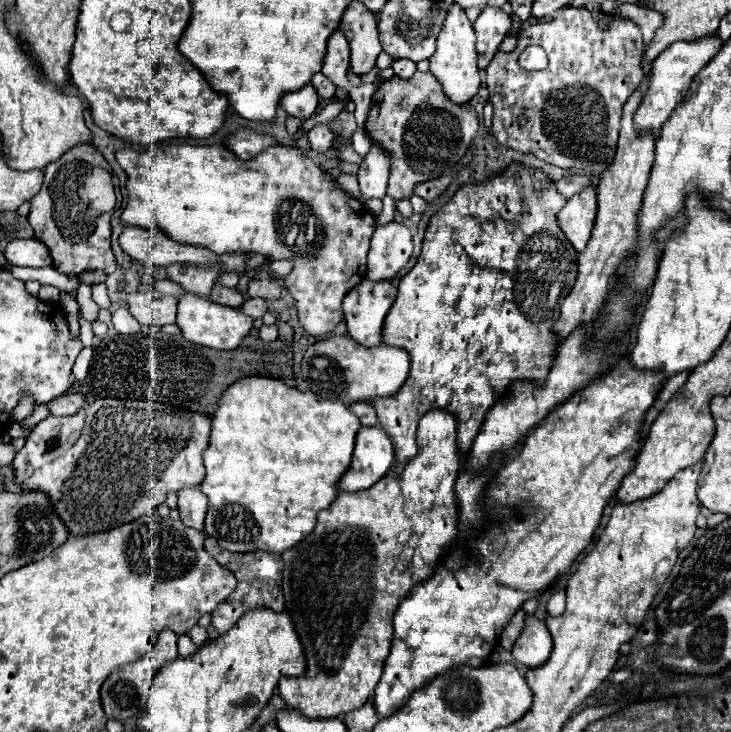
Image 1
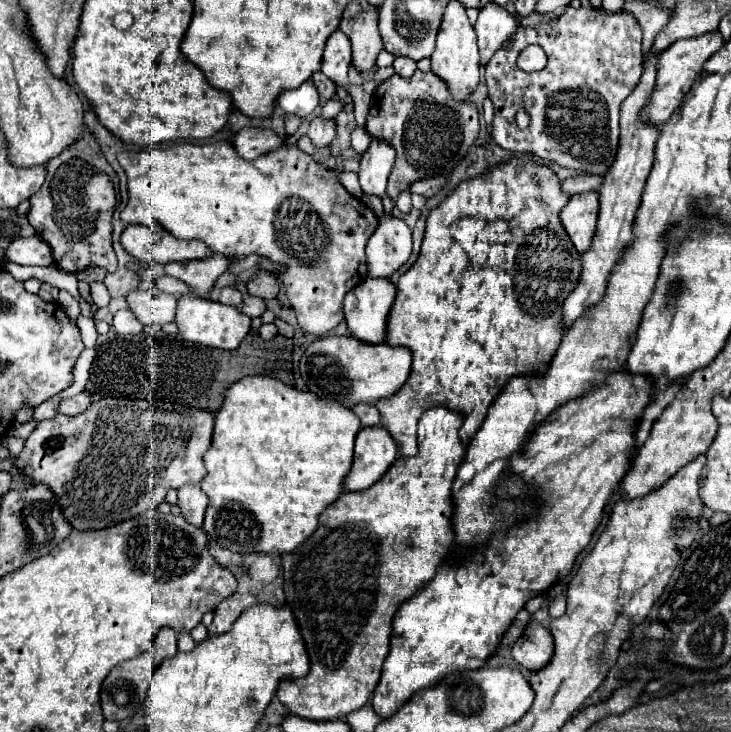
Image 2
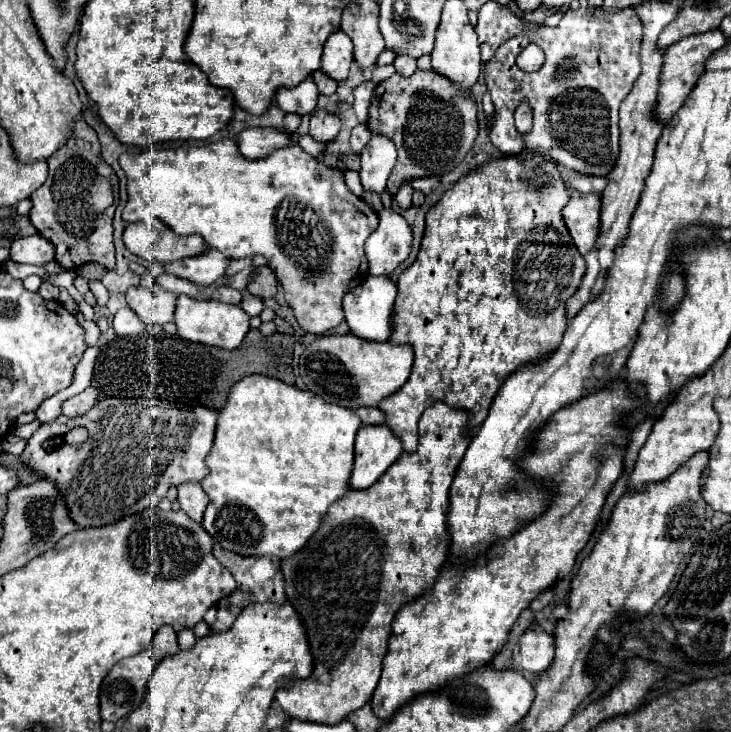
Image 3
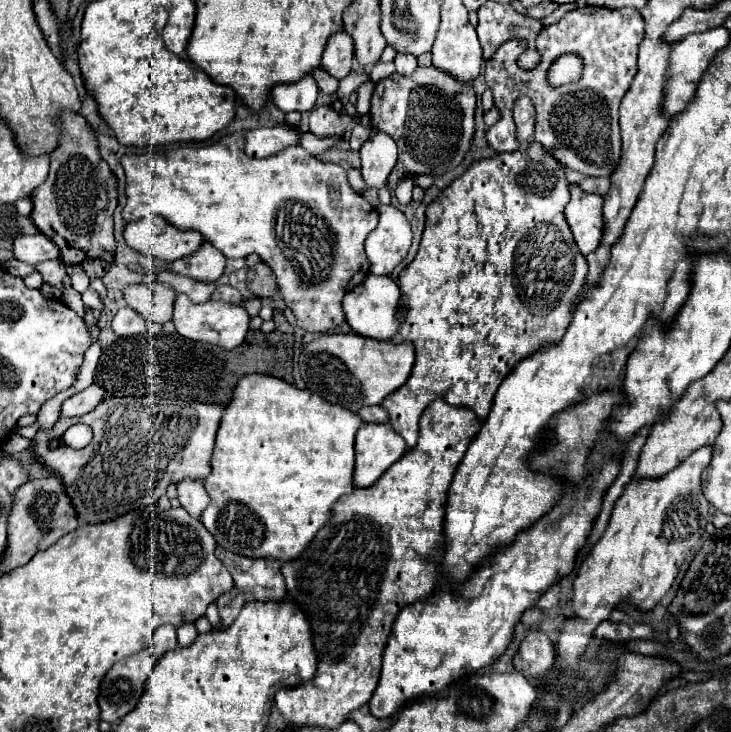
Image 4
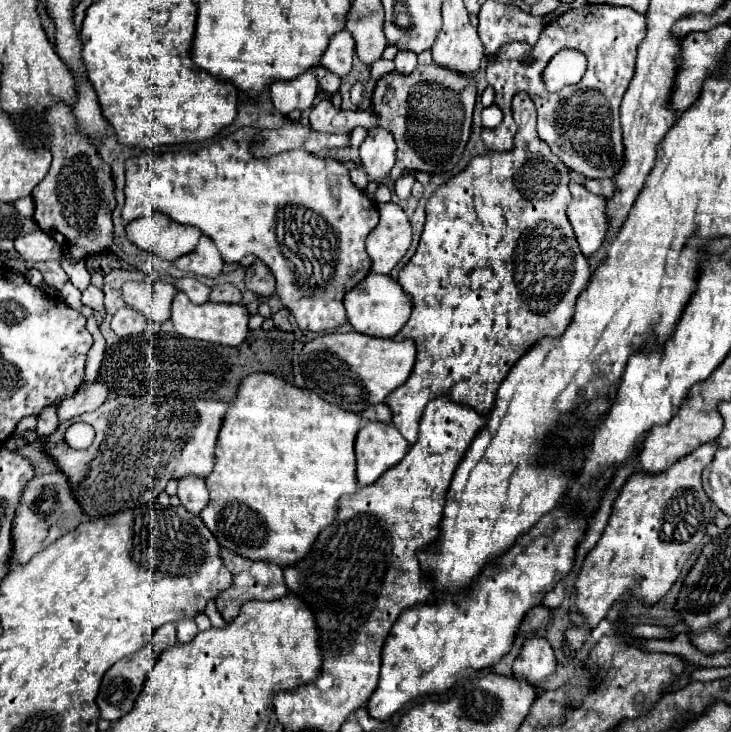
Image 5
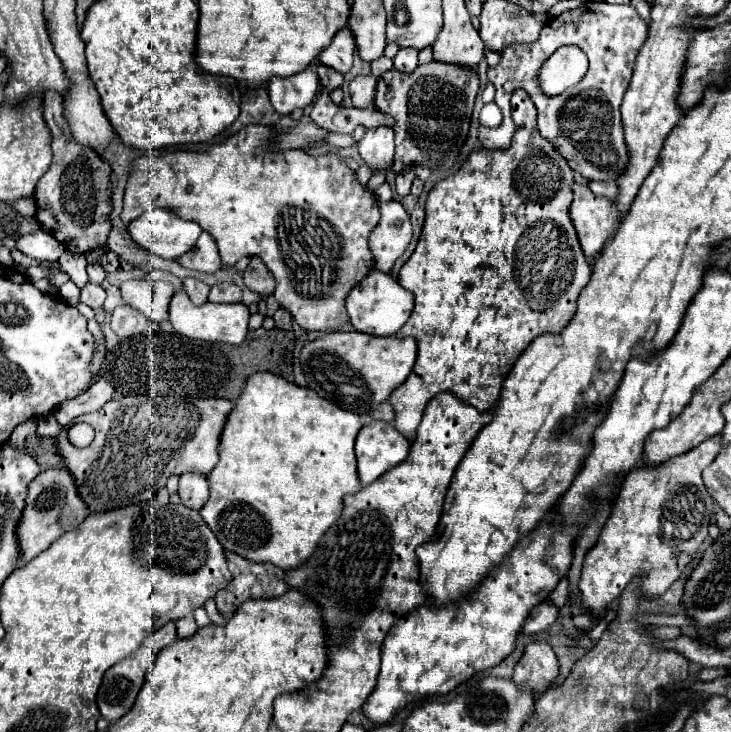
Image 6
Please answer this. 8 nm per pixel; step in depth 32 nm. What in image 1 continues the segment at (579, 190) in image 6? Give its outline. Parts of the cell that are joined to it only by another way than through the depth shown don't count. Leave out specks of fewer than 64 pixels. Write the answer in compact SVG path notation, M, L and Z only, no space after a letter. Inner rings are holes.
M592 186L572 196L566 202L566 206L556 214L562 232L572 242L576 252L582 252L586 248L594 218L596 218L596 190Z

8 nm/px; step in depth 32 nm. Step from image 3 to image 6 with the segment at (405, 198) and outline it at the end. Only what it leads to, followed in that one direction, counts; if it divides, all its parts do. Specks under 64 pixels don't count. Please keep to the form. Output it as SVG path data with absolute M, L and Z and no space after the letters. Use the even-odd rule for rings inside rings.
M404 172L404 174L396 176L396 194L398 194L398 198L406 198L410 194L412 180L414 180L414 172Z

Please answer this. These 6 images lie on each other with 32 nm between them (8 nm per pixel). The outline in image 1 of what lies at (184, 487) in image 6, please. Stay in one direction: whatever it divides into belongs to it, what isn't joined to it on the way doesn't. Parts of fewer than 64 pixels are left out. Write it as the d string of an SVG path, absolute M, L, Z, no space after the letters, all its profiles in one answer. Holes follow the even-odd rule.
M184 488L178 492L178 512L180 520L194 528L194 530L204 530L204 516L206 516L206 506L208 500L200 492L200 488Z

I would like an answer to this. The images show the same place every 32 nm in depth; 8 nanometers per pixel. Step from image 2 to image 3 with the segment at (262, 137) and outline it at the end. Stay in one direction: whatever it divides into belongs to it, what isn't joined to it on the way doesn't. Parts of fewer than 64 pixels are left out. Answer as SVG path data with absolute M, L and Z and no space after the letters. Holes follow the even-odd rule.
M246 128L238 134L238 150L244 158L256 160L260 156L266 156L268 152L274 152L278 148L284 148L290 144L288 132L278 132L274 128Z

